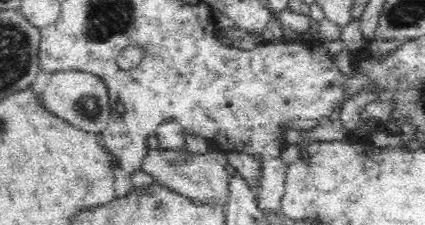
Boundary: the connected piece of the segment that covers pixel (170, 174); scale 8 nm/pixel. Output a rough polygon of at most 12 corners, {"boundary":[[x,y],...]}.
{"boundary":[[148,149],[144,173],[197,204],[228,203],[224,152]]}

